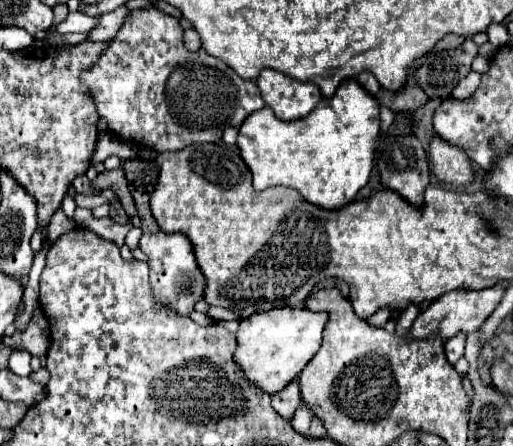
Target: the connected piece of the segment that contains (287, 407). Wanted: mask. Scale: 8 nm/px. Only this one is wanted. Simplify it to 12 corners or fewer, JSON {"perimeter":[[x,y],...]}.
{"perimeter":[[298,381],[272,395],[272,407],[290,419],[300,403]]}

